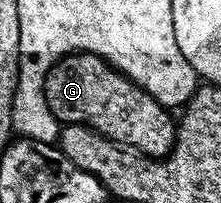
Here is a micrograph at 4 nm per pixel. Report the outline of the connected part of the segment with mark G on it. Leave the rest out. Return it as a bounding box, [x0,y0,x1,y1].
[43,51,176,159]

